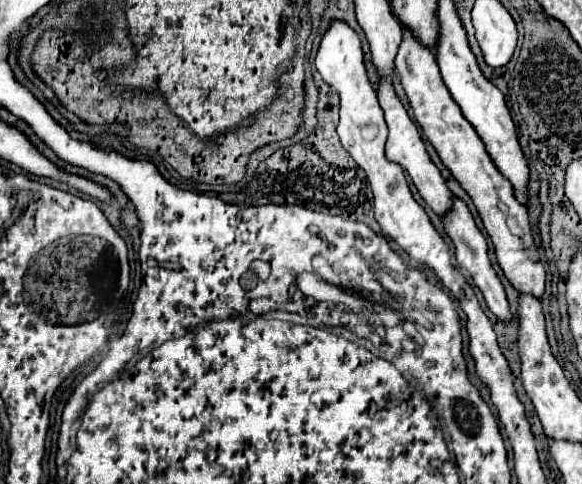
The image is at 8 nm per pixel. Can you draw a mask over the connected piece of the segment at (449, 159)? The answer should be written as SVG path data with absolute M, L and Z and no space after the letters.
M402 26L402 44L396 54L396 72L424 136L432 142L444 166L474 200L474 206L482 216L484 228L494 244L496 258L500 268L504 270L504 276L518 292L530 292L540 298L544 292L546 270L540 264L536 244L532 240L526 206L518 204L514 188L510 188L510 182L502 176L502 172L498 172L474 126L462 116L462 110L444 86L432 48L426 48L426 44L422 44L406 26Z

